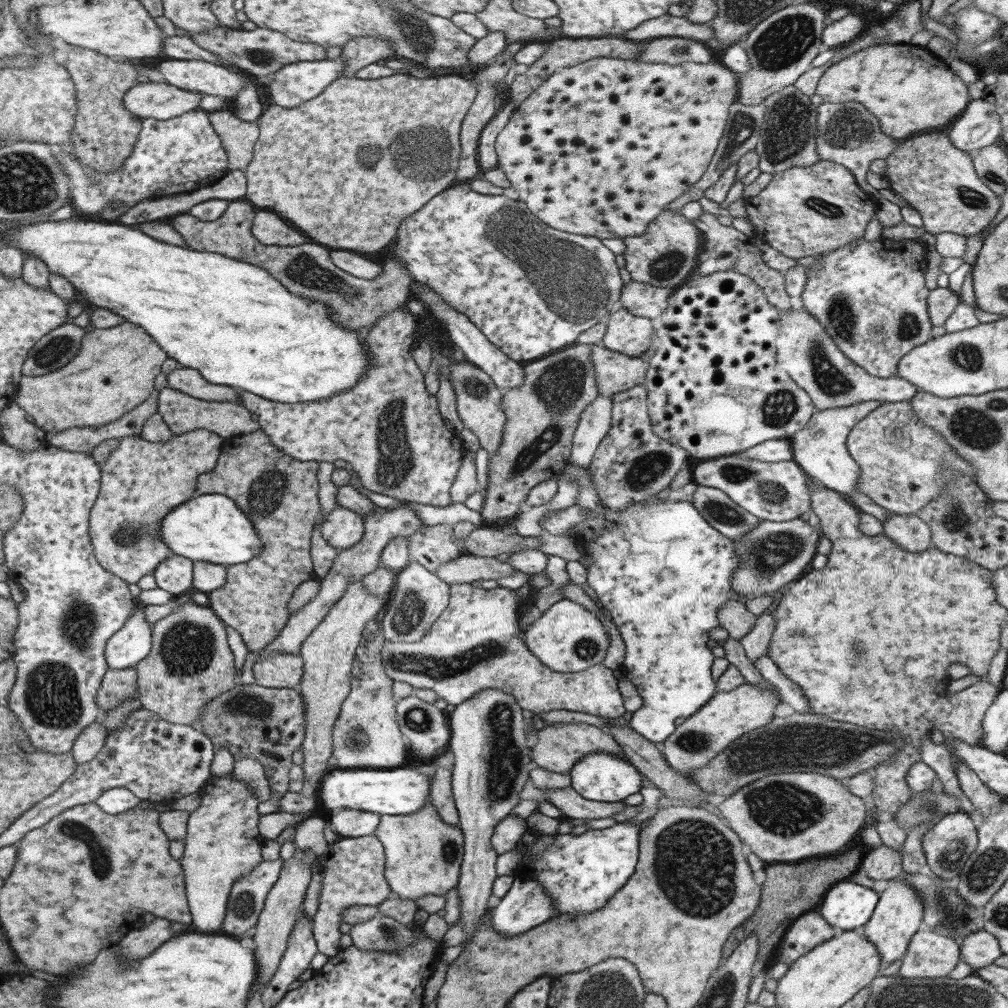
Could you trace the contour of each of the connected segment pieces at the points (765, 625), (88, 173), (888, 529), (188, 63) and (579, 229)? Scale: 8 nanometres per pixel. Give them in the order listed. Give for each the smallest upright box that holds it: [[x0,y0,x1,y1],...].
[[740,612,775,664],[49,109,226,220],[881,513,933,552],[156,59,245,102],[494,58,737,239]]

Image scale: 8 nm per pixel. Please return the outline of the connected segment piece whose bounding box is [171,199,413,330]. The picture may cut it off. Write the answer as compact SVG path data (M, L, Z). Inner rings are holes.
M235 199L228 201L227 208L217 220L203 222L196 220L189 213L183 213L173 218L171 226L188 249L214 252L233 260L258 265L295 296L322 302L328 308L326 311L330 320L350 330L373 326L380 316L397 310L409 299L413 280L404 264L397 260L390 250L381 262L382 273L379 276L371 280L357 280L355 276L339 270L330 261L329 249L319 243L307 240L303 244L289 247L267 246L257 242L251 233L252 218L256 211L255 206L249 201Z

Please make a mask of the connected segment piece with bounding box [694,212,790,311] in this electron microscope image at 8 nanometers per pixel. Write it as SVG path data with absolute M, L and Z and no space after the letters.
M702 212L697 219L707 226L707 231L703 233L705 238L705 248L698 255L698 261L694 272L699 275L708 275L712 272L732 270L739 274L748 276L755 284L758 284L766 296L766 302L776 307L779 311L789 310L789 296L785 293L783 285L783 274L777 270L769 268L763 261L760 252L754 245L752 239L745 237L739 230L735 230L731 225L723 226L719 224L716 217L709 212Z

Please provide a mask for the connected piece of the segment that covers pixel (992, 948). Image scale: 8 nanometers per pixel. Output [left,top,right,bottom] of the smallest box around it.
[958,930,1002,972]

